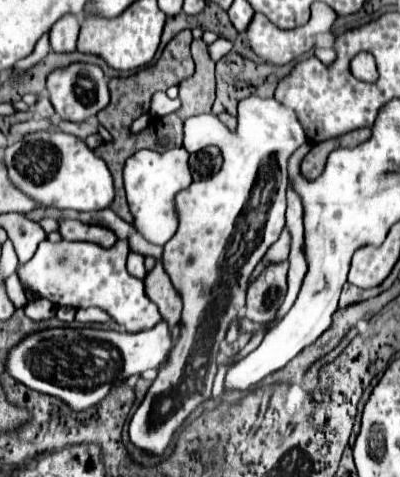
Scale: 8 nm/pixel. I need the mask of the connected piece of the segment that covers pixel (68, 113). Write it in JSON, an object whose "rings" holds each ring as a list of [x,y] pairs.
{"rings":[[[73,62],[69,66],[57,68],[47,76],[47,92],[49,100],[59,118],[69,122],[85,122],[87,118],[95,116],[101,108],[109,104],[109,80],[97,64],[87,62]]]}

